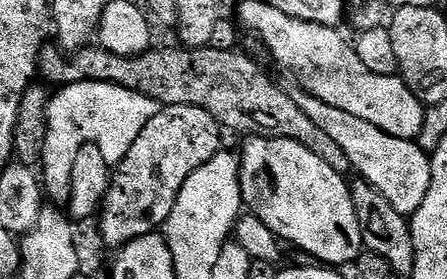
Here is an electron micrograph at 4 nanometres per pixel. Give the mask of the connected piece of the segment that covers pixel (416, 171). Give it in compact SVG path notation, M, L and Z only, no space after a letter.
M300 88L292 91L295 104L311 116L311 120L339 148L343 148L347 156L350 167L354 171L358 170L360 177L364 181L370 182L395 208L395 212L411 216L423 204L423 196L427 196L427 188L431 188L431 158L426 151L417 145L416 141L391 136L383 132L383 128L375 128L375 124L370 124L367 120L362 120L359 116L351 116L351 112L343 112L343 108L331 108L331 104L323 104L315 96L311 96Z

